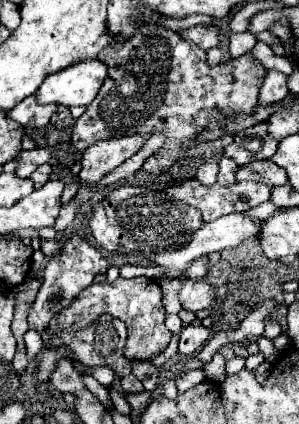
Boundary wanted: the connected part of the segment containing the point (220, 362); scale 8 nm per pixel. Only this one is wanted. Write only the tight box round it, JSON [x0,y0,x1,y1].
[203,353,227,384]

